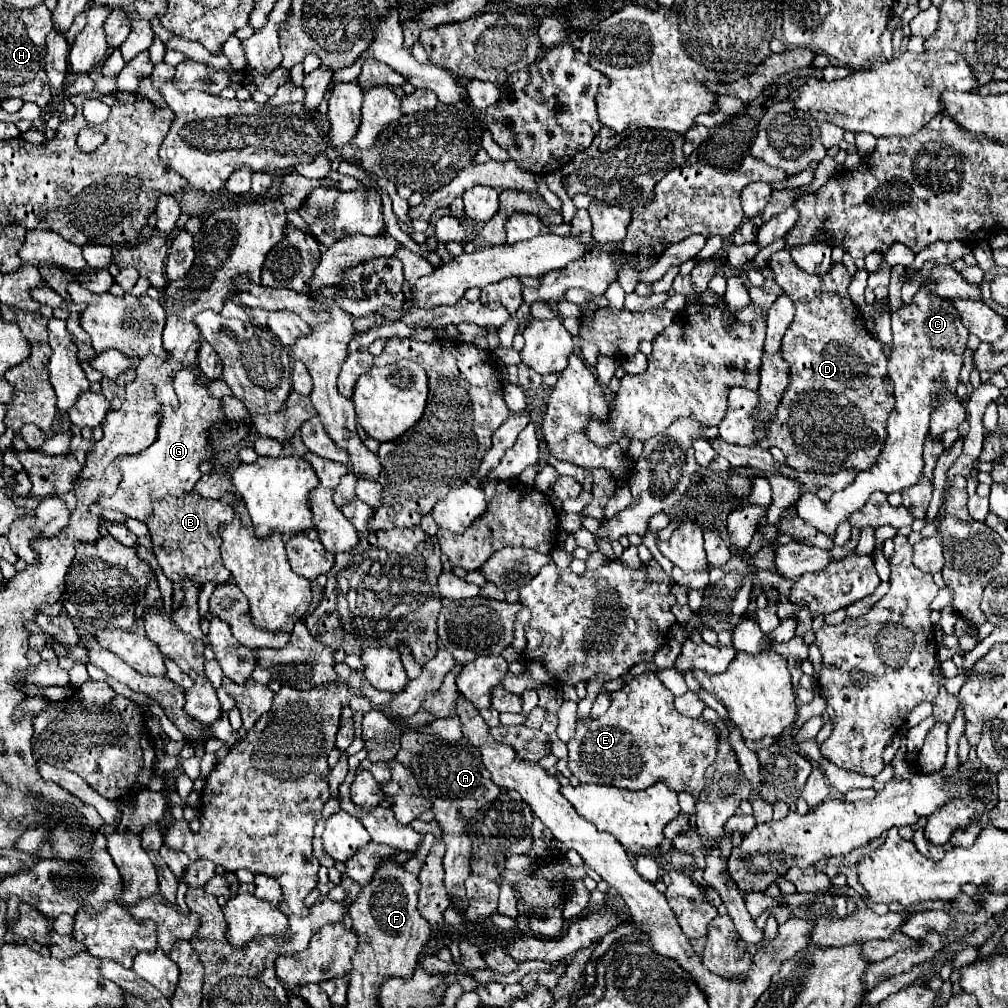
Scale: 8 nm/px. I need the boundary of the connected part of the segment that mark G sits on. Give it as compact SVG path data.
M186 367L180 369L174 377L174 389L180 401L178 409L168 411L168 407L160 409L160 425L158 425L158 439L152 447L148 447L144 453L138 453L136 457L116 457L114 465L122 473L122 481L114 495L100 497L98 503L102 507L110 507L114 511L120 511L128 517L146 521L152 513L150 499L160 499L166 495L184 497L190 493L196 485L196 481L202 477L198 465L202 461L212 461L214 453L208 449L208 425L212 421L220 419L222 413L222 399L216 399L210 393L210 379L206 379L198 369Z

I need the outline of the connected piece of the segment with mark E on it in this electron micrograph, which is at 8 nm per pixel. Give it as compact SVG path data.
M647 671L614 693L612 707L604 715L596 719L582 717L576 721L576 735L568 741L568 769L580 779L580 783L602 783L640 791L656 781L664 781L676 793L688 791L698 797L704 787L704 771L716 759L718 739L720 731L712 721L706 721L704 717L688 721L688 717L678 713L674 707L674 695L652 671Z

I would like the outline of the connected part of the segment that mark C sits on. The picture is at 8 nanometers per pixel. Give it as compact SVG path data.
M928 283L918 289L910 305L902 305L898 311L892 311L890 317L894 345L888 359L888 375L894 381L896 407L894 413L890 413L888 417L888 437L884 441L882 453L878 455L872 469L860 471L856 475L856 481L850 487L836 491L828 503L820 501L814 493L806 493L796 501L798 515L806 523L832 537L838 523L844 521L850 513L864 507L864 503L874 491L904 491L920 479L924 467L922 447L930 429L930 417L940 405L940 393L954 393L958 387L970 331L956 313L956 309L952 309L950 301L938 297L934 285Z

